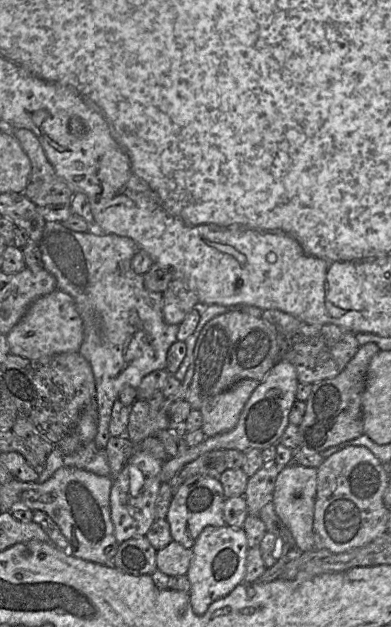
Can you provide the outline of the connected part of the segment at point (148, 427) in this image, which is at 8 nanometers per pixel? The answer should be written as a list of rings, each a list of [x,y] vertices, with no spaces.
[[[136,400],[131,406],[127,437],[136,446],[145,438],[168,429],[169,422],[165,412],[158,412],[147,400]]]

